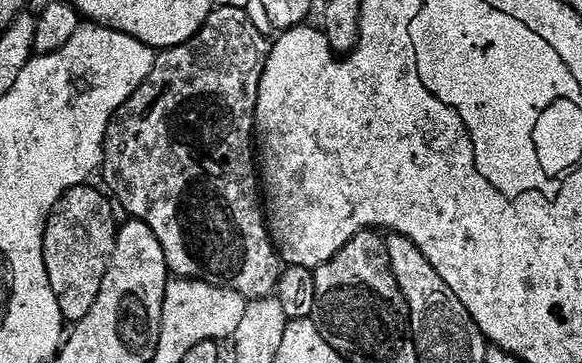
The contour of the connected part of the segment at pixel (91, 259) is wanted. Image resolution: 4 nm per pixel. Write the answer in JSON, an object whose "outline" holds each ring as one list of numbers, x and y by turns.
{"outline":[[88,183,77,185,65,193,58,208,53,212,50,218,51,224,47,226,44,234,44,251,50,258,48,277,52,280,52,288,59,291,60,309,64,313,65,322,68,323,79,323,83,317,90,315,116,250,118,220,116,221,116,213,112,210,113,202,90,186]]}

